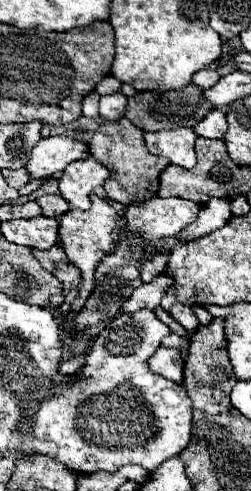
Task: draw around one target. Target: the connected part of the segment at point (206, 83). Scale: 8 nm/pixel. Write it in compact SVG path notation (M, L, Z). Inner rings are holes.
M201 69L199 73L193 75L193 85L201 87L201 89L207 89L207 87L215 85L215 81L217 81L219 77L221 77L221 75L219 75L217 71L213 71L213 69Z

